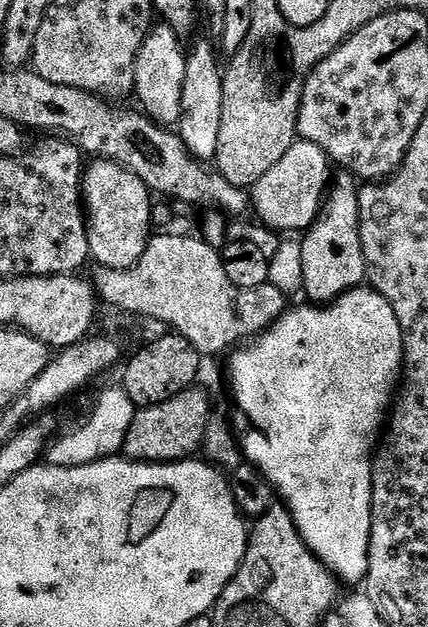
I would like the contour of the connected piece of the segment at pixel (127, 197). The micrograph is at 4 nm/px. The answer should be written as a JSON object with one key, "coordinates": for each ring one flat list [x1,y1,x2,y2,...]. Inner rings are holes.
{"coordinates":[[95,159,85,169,80,195,84,201,86,233,95,265,112,270,128,270,140,262,146,241,152,235,152,193,136,174,111,160]]}

